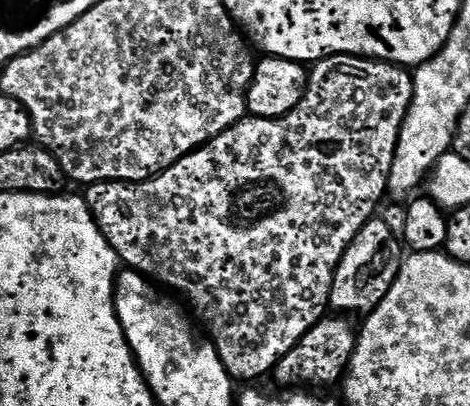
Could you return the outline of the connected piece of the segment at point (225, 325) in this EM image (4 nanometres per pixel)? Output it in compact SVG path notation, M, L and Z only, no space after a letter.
M327 56L324 60L318 61L310 69L307 78L307 89L303 91L301 102L297 102L297 106L289 114L278 116L276 120L261 120L258 118L244 118L238 124L234 124L229 130L225 130L221 134L213 137L208 144L204 144L202 148L196 148L194 152L183 156L173 166L169 166L163 172L152 175L149 180L140 180L138 182L108 182L106 184L92 184L86 189L85 199L87 205L91 208L91 215L99 223L101 234L105 234L105 238L109 242L109 246L113 246L113 250L119 255L120 261L128 269L140 272L141 275L147 277L148 280L154 282L156 285L164 286L168 284L171 288L176 288L185 299L191 303L190 311L196 312L199 315L198 323L204 324L207 327L206 335L209 337L212 344L214 344L217 354L221 358L221 362L225 366L225 370L231 376L232 381L239 382L239 380L251 380L247 382L259 382L263 375L274 373L275 367L278 366L279 360L285 358L285 354L289 354L289 350L293 350L293 346L297 346L297 342L301 342L301 338L305 338L305 334L309 334L309 330L313 330L313 326L318 320L323 319L328 315L329 305L331 302L331 287L333 286L333 274L337 270L337 266L341 262L341 258L345 254L345 250L349 246L349 242L353 242L353 238L360 230L365 227L368 220L376 215L375 207L379 204L379 199L382 198L383 192L388 191L387 179L391 173L393 166L393 158L397 150L397 138L401 134L401 126L405 122L405 114L411 105L413 98L413 76L408 69L397 65L388 64L385 60L372 60L365 56Z

